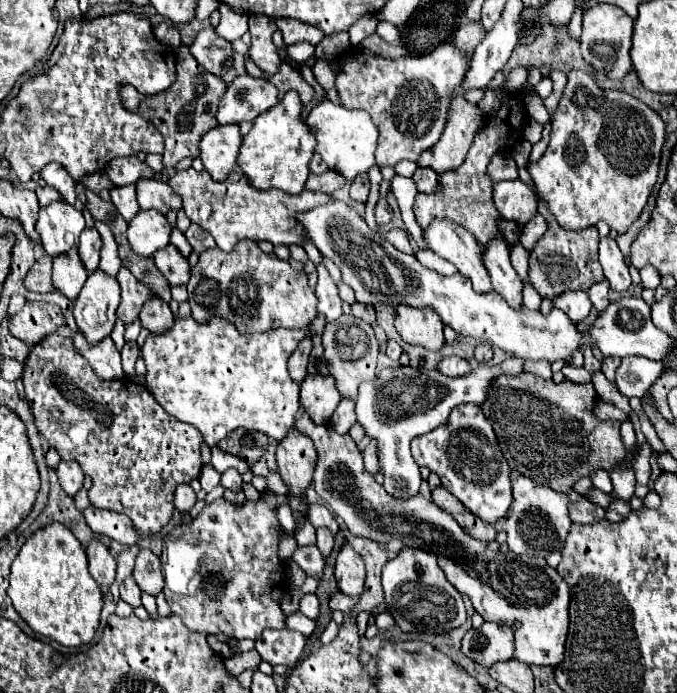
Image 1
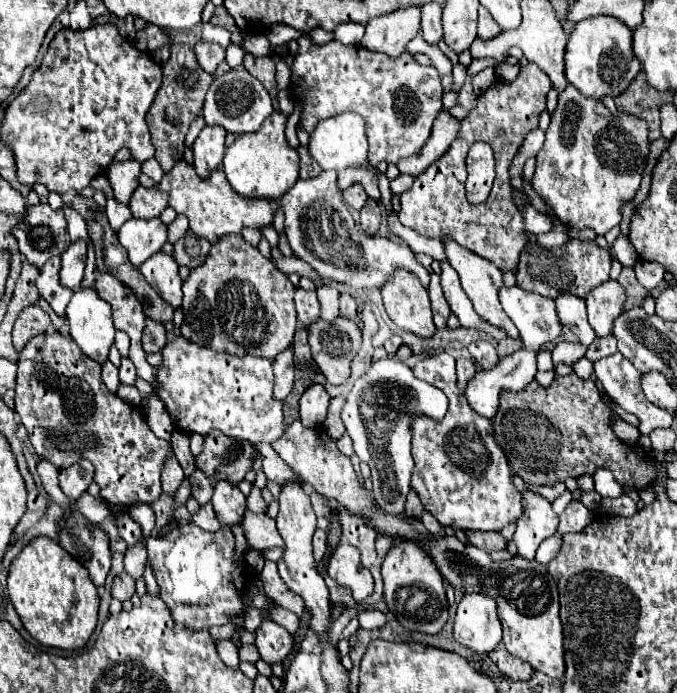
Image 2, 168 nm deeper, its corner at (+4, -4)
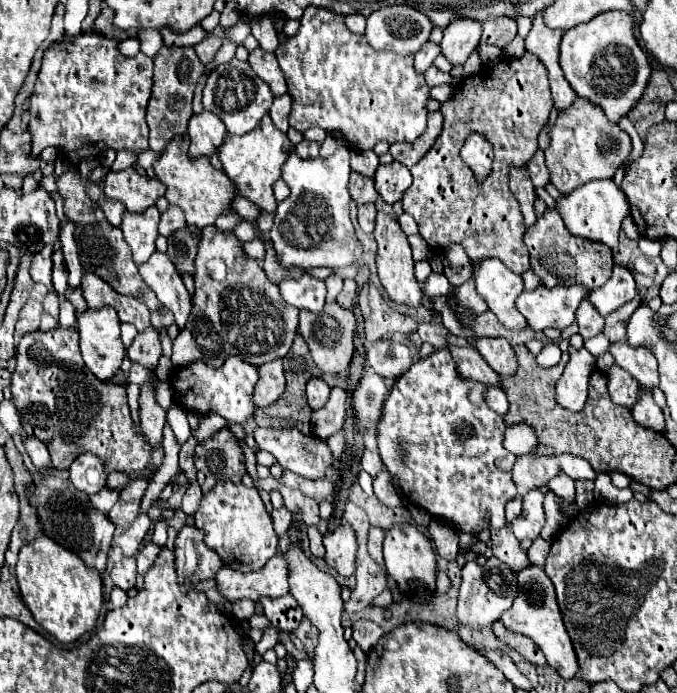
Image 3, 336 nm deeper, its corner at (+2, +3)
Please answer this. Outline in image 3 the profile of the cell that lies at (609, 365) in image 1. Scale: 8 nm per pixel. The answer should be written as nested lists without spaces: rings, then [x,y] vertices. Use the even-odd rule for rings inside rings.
[[[638,294],[634,300],[630,300],[628,304],[620,306],[616,312],[608,314],[606,316],[606,328],[604,328],[604,334],[610,342],[614,340],[622,340],[626,336],[626,324],[628,324],[628,318],[632,316],[632,312],[642,306],[642,294]]]

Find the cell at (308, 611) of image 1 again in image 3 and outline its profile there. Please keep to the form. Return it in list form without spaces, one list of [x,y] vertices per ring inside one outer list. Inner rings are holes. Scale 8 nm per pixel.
[[[278,552],[274,558],[268,560],[268,564],[258,570],[258,572],[236,572],[230,568],[220,568],[220,572],[214,578],[218,592],[228,598],[230,602],[248,598],[248,600],[258,600],[260,596],[268,598],[278,598],[288,594],[288,564]]]

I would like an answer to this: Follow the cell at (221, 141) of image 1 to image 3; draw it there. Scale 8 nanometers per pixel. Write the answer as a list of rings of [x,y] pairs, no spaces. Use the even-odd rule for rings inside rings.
[[[202,110],[200,114],[192,114],[192,118],[188,120],[188,136],[190,136],[190,156],[210,156],[216,152],[216,148],[224,142],[226,138],[226,126],[224,122],[208,112]]]

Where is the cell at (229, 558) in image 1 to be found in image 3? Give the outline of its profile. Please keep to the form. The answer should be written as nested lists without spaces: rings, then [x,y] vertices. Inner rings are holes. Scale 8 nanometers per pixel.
[[[184,526],[180,530],[174,556],[178,582],[186,586],[186,590],[202,578],[212,578],[222,566],[220,556],[204,544],[204,532],[196,526]]]

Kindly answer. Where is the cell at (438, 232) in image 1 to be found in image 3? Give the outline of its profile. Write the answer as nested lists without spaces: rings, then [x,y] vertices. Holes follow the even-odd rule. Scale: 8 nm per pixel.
[[[488,258],[480,260],[480,268],[476,264],[476,290],[484,296],[488,308],[498,316],[498,320],[512,330],[526,328],[524,316],[516,310],[516,296],[524,290],[524,282],[520,274],[508,270],[500,260]]]

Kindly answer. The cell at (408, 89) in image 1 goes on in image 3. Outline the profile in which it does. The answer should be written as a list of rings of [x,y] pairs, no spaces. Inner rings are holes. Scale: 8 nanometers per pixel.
[[[308,6],[300,18],[300,30],[276,48],[278,64],[288,82],[288,94],[292,96],[290,126],[298,132],[308,128],[322,128],[326,132],[340,132],[350,148],[372,150],[376,142],[412,142],[426,130],[426,100],[430,90],[424,84],[424,76],[414,72],[412,56],[398,56],[394,52],[372,50],[360,34],[346,30],[344,16],[318,6]]]

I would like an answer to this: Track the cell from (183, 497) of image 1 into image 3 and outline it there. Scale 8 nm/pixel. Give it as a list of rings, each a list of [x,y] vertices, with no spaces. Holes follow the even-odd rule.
[[[142,386],[140,394],[140,422],[146,434],[146,440],[156,446],[162,442],[162,426],[166,422],[166,410],[156,404],[154,392],[150,386]]]

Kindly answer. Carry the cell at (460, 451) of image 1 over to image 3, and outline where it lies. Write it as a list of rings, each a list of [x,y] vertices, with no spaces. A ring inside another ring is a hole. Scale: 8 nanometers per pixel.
[[[440,348],[414,362],[412,368],[396,380],[388,398],[384,400],[378,424],[380,458],[388,472],[398,478],[404,498],[430,512],[434,518],[450,522],[460,532],[472,532],[472,528],[482,522],[484,516],[490,518],[492,528],[504,528],[506,502],[516,496],[516,486],[512,480],[516,456],[502,446],[506,424],[500,414],[484,404],[484,388],[486,384],[462,378],[448,348]],[[400,450],[404,450],[406,456],[400,456]]]

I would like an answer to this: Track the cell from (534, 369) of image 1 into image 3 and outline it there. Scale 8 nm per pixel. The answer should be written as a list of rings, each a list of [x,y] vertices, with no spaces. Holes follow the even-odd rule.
[[[546,342],[544,348],[542,348],[542,352],[536,356],[536,362],[540,366],[546,366],[546,368],[556,366],[558,360],[560,360],[560,348],[558,348],[556,342]]]

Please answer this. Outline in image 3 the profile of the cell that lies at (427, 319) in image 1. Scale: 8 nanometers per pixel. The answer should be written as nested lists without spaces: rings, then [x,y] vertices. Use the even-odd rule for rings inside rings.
[[[378,212],[376,214],[376,228],[374,228],[374,238],[378,242],[378,256],[376,256],[376,264],[378,264],[378,276],[382,280],[382,286],[386,288],[386,292],[390,294],[390,298],[398,304],[408,304],[408,306],[420,306],[420,298],[422,298],[422,284],[416,280],[414,276],[414,260],[412,260],[412,252],[410,252],[410,244],[406,234],[402,232],[398,220],[394,220],[390,214],[386,212]]]

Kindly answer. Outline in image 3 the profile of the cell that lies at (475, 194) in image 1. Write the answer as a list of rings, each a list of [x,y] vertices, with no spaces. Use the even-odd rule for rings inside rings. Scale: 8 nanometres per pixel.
[[[530,52],[520,58],[484,64],[480,72],[466,76],[452,96],[442,102],[442,132],[434,146],[410,168],[414,182],[402,198],[404,212],[416,220],[420,236],[434,254],[444,252],[450,244],[460,244],[472,262],[498,258],[516,274],[530,270],[528,248],[522,242],[526,226],[520,204],[508,188],[508,172],[512,166],[522,168],[532,160],[538,150],[538,132],[546,124],[550,110],[548,70]],[[472,132],[488,136],[494,148],[490,192],[480,190],[476,176],[460,158],[460,148]]]

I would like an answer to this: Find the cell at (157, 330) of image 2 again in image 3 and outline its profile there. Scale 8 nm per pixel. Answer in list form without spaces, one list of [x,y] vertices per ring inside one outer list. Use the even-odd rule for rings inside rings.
[[[152,326],[144,332],[140,332],[134,342],[130,344],[130,348],[126,350],[128,354],[128,360],[130,362],[136,362],[144,368],[150,368],[154,370],[158,366],[158,360],[162,356],[162,346],[160,346],[160,336],[158,336],[158,330],[154,330]]]

